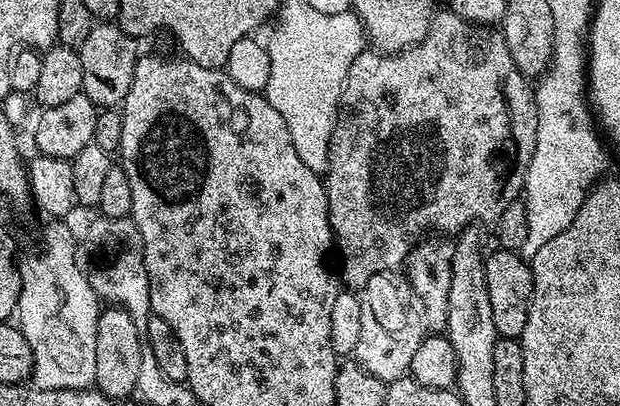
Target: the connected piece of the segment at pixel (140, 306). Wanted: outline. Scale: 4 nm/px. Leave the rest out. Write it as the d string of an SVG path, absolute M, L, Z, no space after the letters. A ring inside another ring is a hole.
M129 217L97 218L91 221L86 236L77 244L78 268L82 270L84 277L88 277L88 285L92 285L99 300L123 307L140 329L145 328L152 312L150 282L144 265L140 229L136 229L133 219Z

